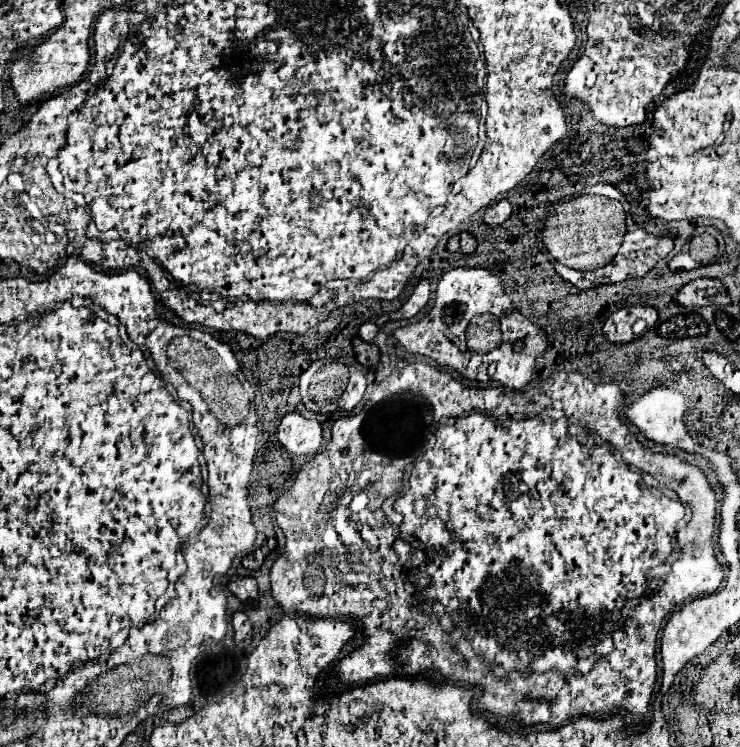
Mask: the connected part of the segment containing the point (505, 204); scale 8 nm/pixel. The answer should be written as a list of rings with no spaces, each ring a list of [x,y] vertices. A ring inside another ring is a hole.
[[[500,200],[496,204],[492,204],[486,214],[484,214],[484,222],[490,224],[490,226],[496,226],[496,224],[502,224],[512,212],[512,204],[508,200]]]

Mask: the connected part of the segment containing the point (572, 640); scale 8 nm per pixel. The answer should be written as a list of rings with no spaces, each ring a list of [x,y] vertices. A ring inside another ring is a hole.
[[[556,370],[552,372],[548,378],[544,378],[544,380],[539,381],[534,387],[531,387],[528,391],[524,392],[524,394],[519,394],[519,392],[504,392],[499,388],[493,387],[481,389],[466,388],[466,386],[462,386],[462,384],[460,384],[460,398],[456,400],[454,416],[464,416],[464,418],[458,418],[452,426],[440,426],[440,428],[436,430],[436,444],[434,444],[430,450],[426,450],[426,452],[424,452],[424,456],[422,456],[422,460],[420,460],[420,462],[416,462],[416,466],[414,466],[414,470],[412,470],[412,474],[410,474],[410,478],[408,478],[406,486],[402,488],[402,496],[400,496],[400,498],[396,498],[396,502],[392,504],[392,508],[404,516],[404,520],[402,520],[402,524],[400,524],[400,538],[402,538],[404,542],[408,542],[408,544],[410,544],[410,548],[412,548],[412,550],[410,550],[410,562],[422,562],[422,564],[418,566],[418,570],[422,570],[422,574],[424,574],[424,578],[426,578],[426,586],[424,586],[424,588],[420,588],[416,594],[416,610],[422,610],[424,614],[432,614],[432,616],[436,616],[436,620],[438,620],[438,624],[440,624],[440,636],[424,636],[422,646],[418,648],[416,656],[412,658],[412,668],[396,668],[396,670],[394,670],[394,674],[406,674],[406,676],[422,676],[422,674],[424,674],[426,678],[432,678],[432,680],[442,680],[442,682],[456,684],[456,686],[480,688],[480,690],[482,690],[482,696],[478,696],[478,700],[476,700],[476,708],[478,708],[478,712],[490,712],[490,714],[494,714],[494,716],[502,716],[502,718],[510,718],[510,720],[518,720],[518,726],[520,726],[522,730],[526,730],[526,728],[530,728],[530,726],[536,726],[536,724],[546,724],[546,726],[564,726],[568,720],[576,720],[576,718],[582,718],[582,716],[590,716],[590,714],[608,714],[608,716],[612,716],[612,714],[616,714],[616,712],[620,712],[620,714],[630,722],[630,728],[638,728],[638,726],[642,726],[642,718],[644,718],[644,716],[646,716],[646,712],[648,712],[648,704],[650,704],[650,698],[652,698],[652,688],[654,688],[654,682],[656,682],[656,662],[654,662],[656,638],[658,638],[658,630],[660,630],[660,626],[662,626],[663,616],[667,615],[666,612],[660,612],[660,600],[658,600],[658,602],[654,602],[654,600],[656,600],[654,596],[656,596],[658,592],[649,598],[644,598],[644,588],[648,588],[648,572],[652,572],[652,568],[658,568],[658,566],[666,564],[666,562],[668,562],[668,558],[670,558],[670,556],[672,556],[672,552],[674,552],[674,538],[676,538],[678,528],[684,524],[684,516],[686,516],[686,508],[684,508],[684,504],[680,504],[680,500],[682,500],[682,502],[686,502],[686,504],[692,508],[692,518],[690,518],[690,522],[688,522],[688,524],[712,524],[712,520],[716,520],[716,506],[718,506],[718,498],[716,498],[714,488],[712,488],[712,486],[710,486],[710,482],[708,482],[708,476],[706,476],[698,466],[694,466],[694,464],[686,462],[684,458],[680,458],[680,456],[676,456],[676,454],[672,454],[672,456],[664,456],[662,468],[658,468],[658,470],[656,470],[656,468],[652,466],[652,468],[650,468],[650,472],[654,472],[654,474],[656,474],[656,478],[660,480],[660,484],[662,484],[662,486],[668,486],[668,488],[676,490],[680,498],[668,498],[668,496],[664,496],[664,494],[662,494],[662,490],[660,490],[658,486],[650,486],[650,484],[646,484],[640,472],[632,472],[624,462],[618,462],[618,460],[616,460],[616,456],[614,456],[614,452],[610,450],[610,446],[608,446],[608,444],[604,444],[604,442],[610,442],[610,444],[614,444],[616,448],[620,448],[620,452],[622,452],[622,456],[624,456],[624,460],[626,460],[626,462],[630,462],[630,464],[638,464],[638,462],[640,462],[640,466],[642,466],[644,470],[648,470],[648,460],[644,460],[644,458],[642,458],[642,456],[644,456],[644,446],[642,446],[642,444],[640,444],[640,442],[630,434],[630,430],[622,424],[622,420],[620,420],[620,416],[618,416],[618,410],[620,410],[620,408],[624,408],[624,406],[626,406],[626,396],[624,396],[624,392],[618,388],[618,384],[614,384],[614,382],[608,382],[608,384],[595,384],[592,380],[584,377],[576,371]],[[558,407],[564,410],[568,416],[576,416],[576,418],[578,418],[578,420],[582,420],[584,424],[592,424],[592,430],[598,430],[604,442],[596,442],[596,436],[594,436],[594,432],[592,432],[592,430],[588,430],[586,426],[582,426],[578,420],[570,420],[570,418],[558,418],[558,420],[554,420],[554,418],[542,418],[542,416],[534,416],[534,418],[514,418],[514,416],[508,416],[508,418],[504,418],[504,420],[502,420],[502,418],[488,418],[488,416],[499,417],[512,410],[513,412],[517,411],[518,414],[532,416],[539,414],[545,408]],[[478,408],[483,408],[483,414],[478,414]],[[428,552],[434,552],[434,560],[431,560],[429,564]],[[452,628],[460,632],[460,648],[452,648]]]

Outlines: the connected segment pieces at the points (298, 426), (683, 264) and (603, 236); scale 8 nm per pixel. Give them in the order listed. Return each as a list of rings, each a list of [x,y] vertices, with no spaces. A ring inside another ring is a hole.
[[[292,412],[282,418],[278,440],[288,452],[296,456],[314,454],[322,446],[322,426],[316,420],[306,420],[304,416]]]
[[[685,251],[685,252],[676,254],[672,258],[672,260],[670,260],[668,266],[671,271],[677,272],[677,270],[690,271],[697,268],[699,265],[698,265],[698,262],[692,260],[690,254],[688,254],[688,251]]]
[[[607,183],[607,197],[609,198],[600,194],[582,194],[578,198],[564,200],[562,204],[556,206],[554,212],[550,212],[546,220],[546,228],[542,232],[544,246],[560,262],[560,264],[554,262],[556,272],[576,288],[592,288],[596,282],[596,274],[582,272],[582,270],[596,270],[606,266],[608,262],[614,260],[616,252],[622,246],[622,240],[626,234],[626,212],[622,206],[631,206],[625,196],[609,183]]]

